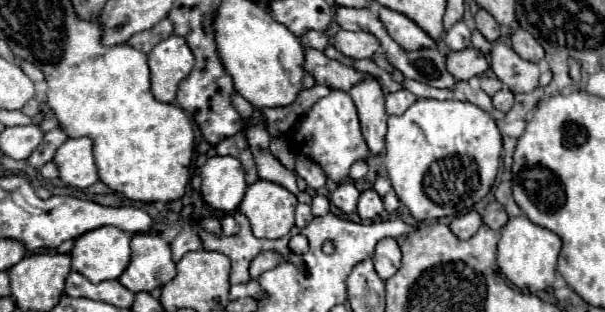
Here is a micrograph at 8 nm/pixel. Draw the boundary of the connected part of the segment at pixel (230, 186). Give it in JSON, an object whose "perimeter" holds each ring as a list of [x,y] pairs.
{"perimeter":[[[230,155],[210,157],[200,169],[200,177],[202,177],[200,193],[212,209],[224,213],[234,213],[238,209],[246,193],[244,169],[238,159]]]}

